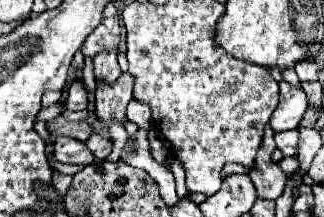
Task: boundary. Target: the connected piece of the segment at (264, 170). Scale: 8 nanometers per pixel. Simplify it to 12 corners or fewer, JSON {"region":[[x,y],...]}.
{"region":[[266,126],[256,164],[248,174],[264,200],[286,186],[284,170],[270,160],[274,132]]}

